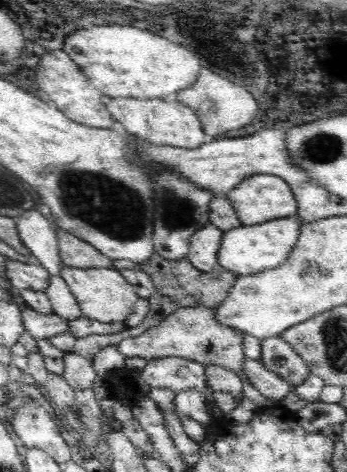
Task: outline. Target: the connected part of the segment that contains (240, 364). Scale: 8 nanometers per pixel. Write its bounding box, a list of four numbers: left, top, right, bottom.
[119,303,274,408]

